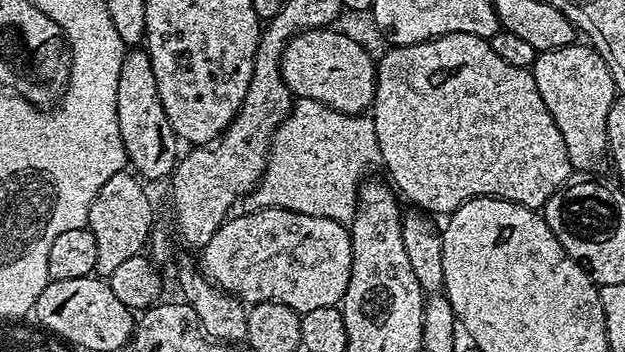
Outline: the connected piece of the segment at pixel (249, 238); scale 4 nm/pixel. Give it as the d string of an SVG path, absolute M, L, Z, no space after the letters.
M286 209L245 211L242 217L230 216L217 233L200 250L199 268L215 285L221 286L246 306L252 307L264 301L283 303L296 313L315 311L315 307L340 306L347 291L351 271L351 247L349 230L335 219L323 219L319 215L292 213Z

